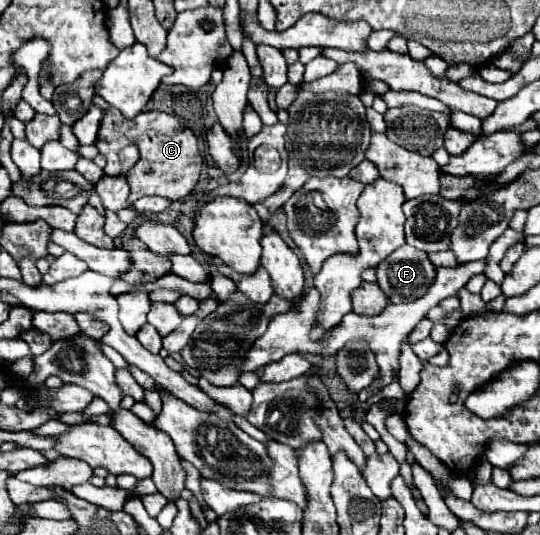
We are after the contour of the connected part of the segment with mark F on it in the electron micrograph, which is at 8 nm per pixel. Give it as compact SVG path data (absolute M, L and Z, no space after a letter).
M410 245L398 247L388 255L378 267L378 285L392 303L410 303L410 299L420 299L434 283L436 267L424 251Z

